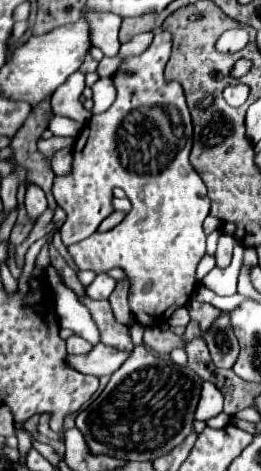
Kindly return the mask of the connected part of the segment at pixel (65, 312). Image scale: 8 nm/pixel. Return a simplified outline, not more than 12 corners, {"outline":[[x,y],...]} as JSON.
{"outline":[[55,269],[47,281],[55,293],[59,325],[97,345],[101,335],[85,305],[59,283]]}

